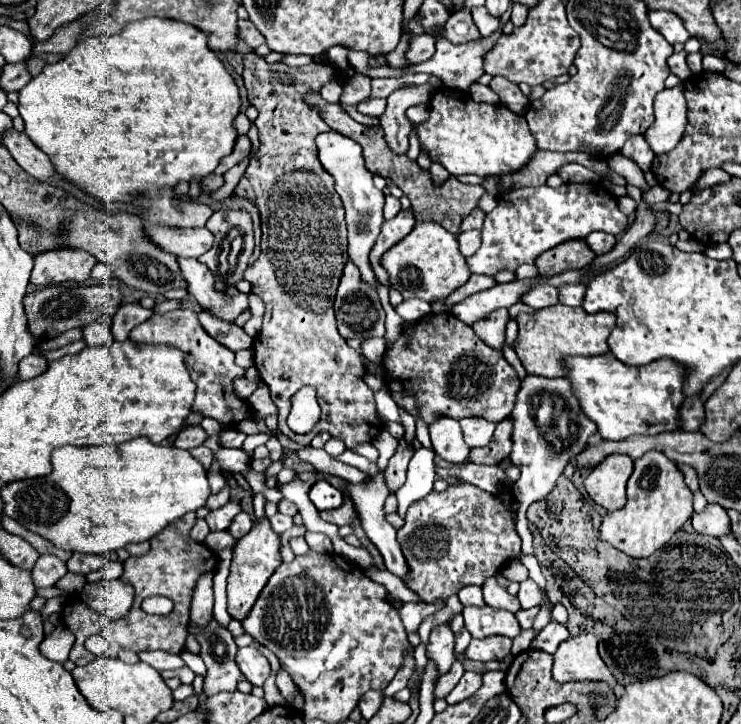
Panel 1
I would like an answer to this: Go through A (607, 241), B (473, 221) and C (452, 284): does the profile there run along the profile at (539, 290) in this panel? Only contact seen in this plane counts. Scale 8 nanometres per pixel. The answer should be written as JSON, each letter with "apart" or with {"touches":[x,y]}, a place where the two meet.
{"A":"apart","B":"apart","C":"apart"}

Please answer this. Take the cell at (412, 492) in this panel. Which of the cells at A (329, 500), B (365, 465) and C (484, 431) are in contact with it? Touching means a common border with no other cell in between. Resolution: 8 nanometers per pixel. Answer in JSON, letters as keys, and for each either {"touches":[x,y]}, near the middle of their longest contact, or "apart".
{"A":"apart","B":"apart","C":"apart"}

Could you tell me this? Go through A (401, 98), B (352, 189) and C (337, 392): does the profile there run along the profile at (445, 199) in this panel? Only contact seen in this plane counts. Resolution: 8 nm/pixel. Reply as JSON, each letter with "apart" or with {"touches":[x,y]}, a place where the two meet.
{"A":{"touches":[388,144]},"B":{"touches":[358,145]},"C":{"touches":[314,108]}}

